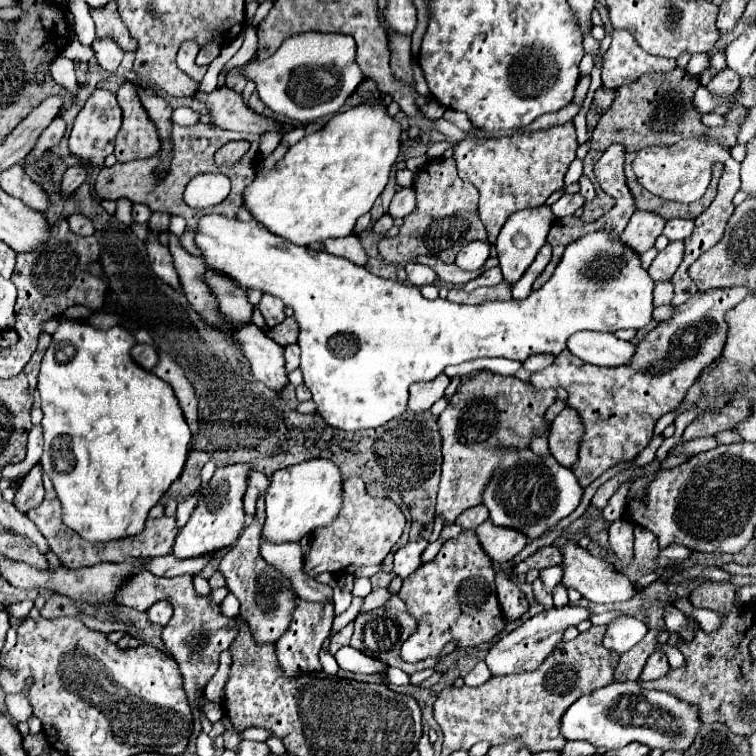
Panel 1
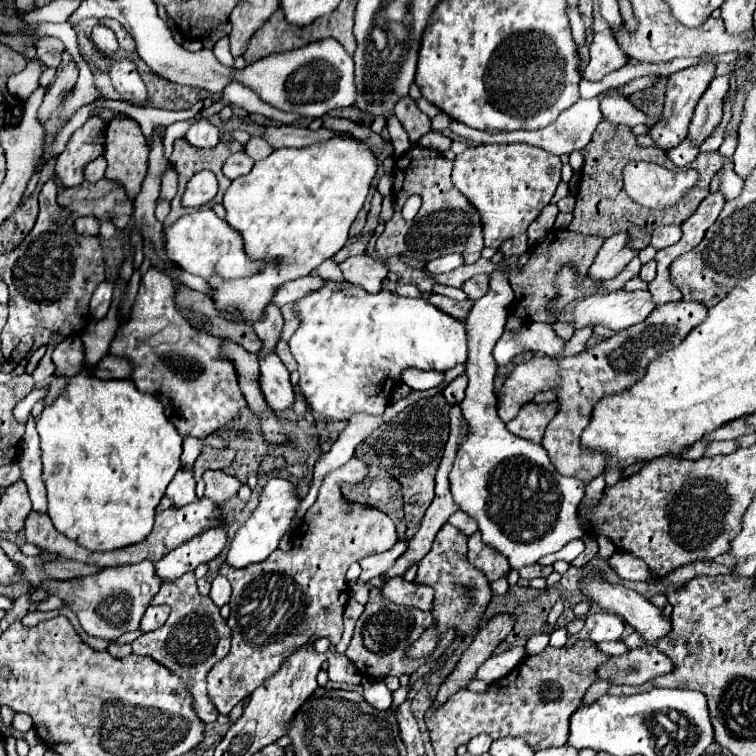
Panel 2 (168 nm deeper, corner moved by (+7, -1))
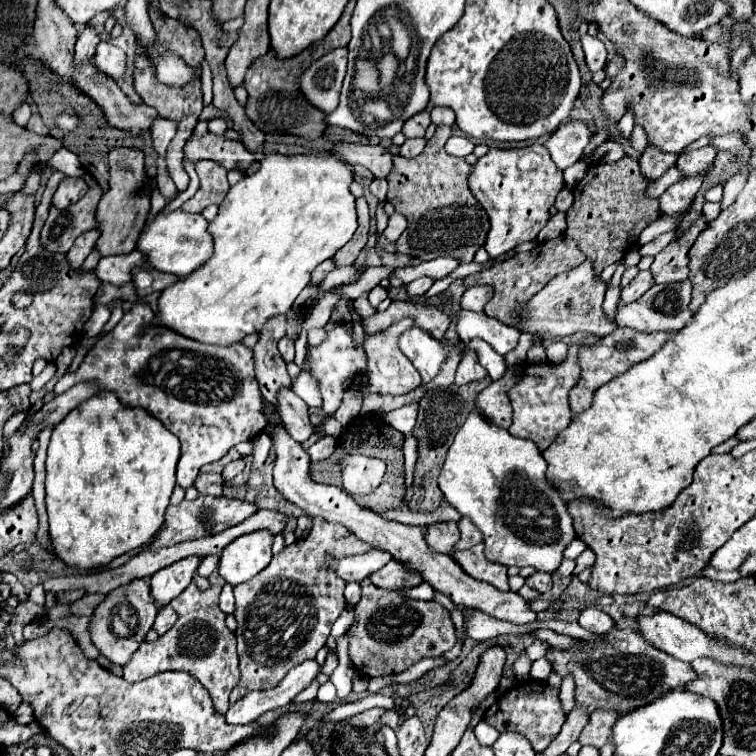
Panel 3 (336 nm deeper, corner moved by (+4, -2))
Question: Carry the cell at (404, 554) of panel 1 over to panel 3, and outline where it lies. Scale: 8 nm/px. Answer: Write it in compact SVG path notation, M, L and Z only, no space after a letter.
M372 550L372 552L366 552L366 554L358 554L358 556L348 556L348 558L340 560L340 562L334 562L334 564L332 562L326 562L326 564L334 566L336 572L346 582L350 582L350 580L360 582L362 578L366 578L372 572L380 570L382 566L386 566L390 560L392 560L392 556L388 552L384 552L384 550Z

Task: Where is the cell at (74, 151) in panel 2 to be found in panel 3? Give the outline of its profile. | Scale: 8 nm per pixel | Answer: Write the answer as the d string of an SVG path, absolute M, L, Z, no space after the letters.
M66 176L60 184L58 184L58 188L56 188L56 192L54 192L54 198L52 198L52 204L56 206L56 208L68 208L70 204L74 204L74 202L78 202L84 194L86 194L86 190L88 190L88 184L82 180L82 178L72 178L72 176Z

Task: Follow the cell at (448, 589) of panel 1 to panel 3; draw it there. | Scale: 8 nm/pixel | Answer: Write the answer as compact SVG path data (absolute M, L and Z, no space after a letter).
M436 522L428 526L426 538L428 538L428 546L432 546L432 552L448 554L454 558L454 546L460 540L460 530L456 522Z

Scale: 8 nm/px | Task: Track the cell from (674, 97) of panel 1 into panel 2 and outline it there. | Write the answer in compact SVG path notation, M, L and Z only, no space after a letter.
M601 121L593 141L583 149L585 155L585 165L579 177L579 193L577 193L577 203L575 203L575 211L573 211L573 221L567 227L569 231L581 233L581 235L597 235L601 239L607 239L615 233L629 233L629 245L633 245L633 249L645 249L649 245L649 237L651 231L657 225L671 225L671 223L685 223L693 211L699 207L699 203L707 197L709 193L709 183L713 179L713 175L719 171L721 167L721 155L719 153L699 153L697 159L688 166L699 172L699 180L697 185L681 199L677 201L675 207L669 209L661 209L661 211L653 211L653 209L645 209L641 205L637 205L635 201L629 199L629 195L623 189L623 165L627 165L629 161L649 161L649 163L657 163L673 171L686 171L685 168L679 168L668 157L665 157L663 151L655 149L655 147L647 147L641 149L635 145L635 137L629 133L629 127L625 125L613 125L609 121Z

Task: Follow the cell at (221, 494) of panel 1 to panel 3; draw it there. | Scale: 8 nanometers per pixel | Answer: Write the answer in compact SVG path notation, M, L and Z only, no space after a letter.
M188 556L150 576L150 590L158 606L170 604L172 598L184 592L184 588L192 582L192 574L200 566L200 562L202 562L200 556Z

